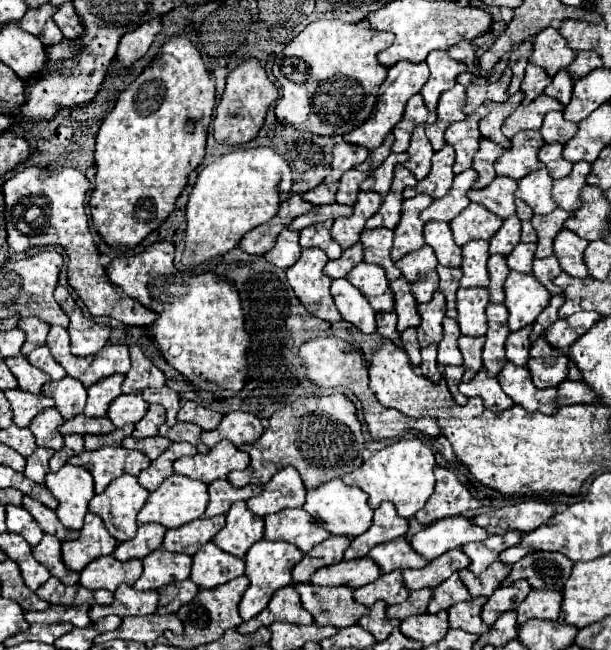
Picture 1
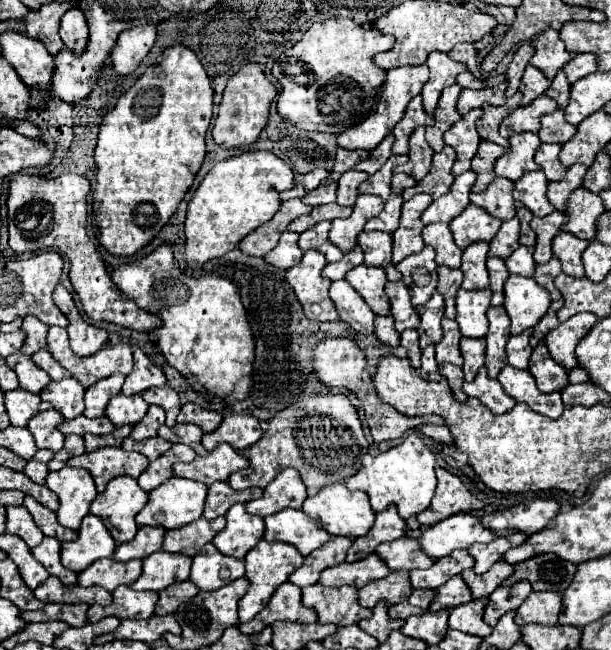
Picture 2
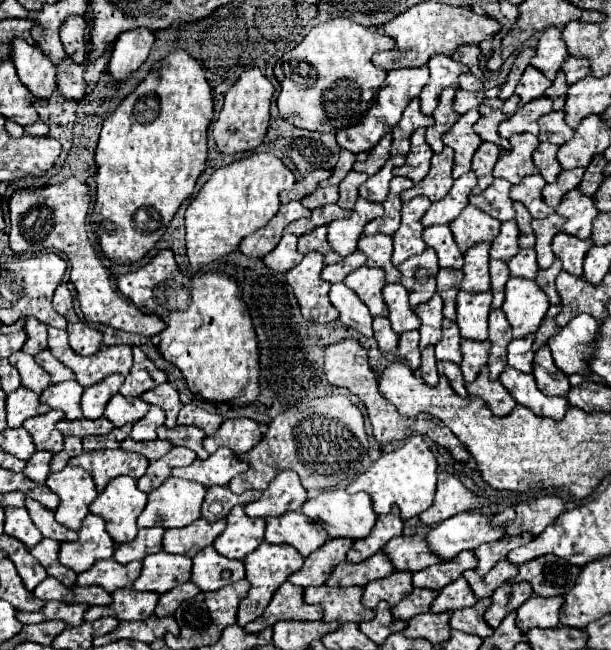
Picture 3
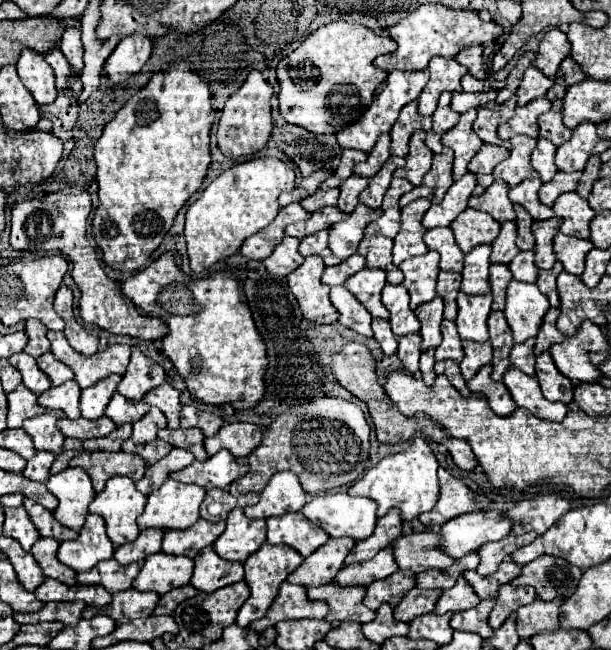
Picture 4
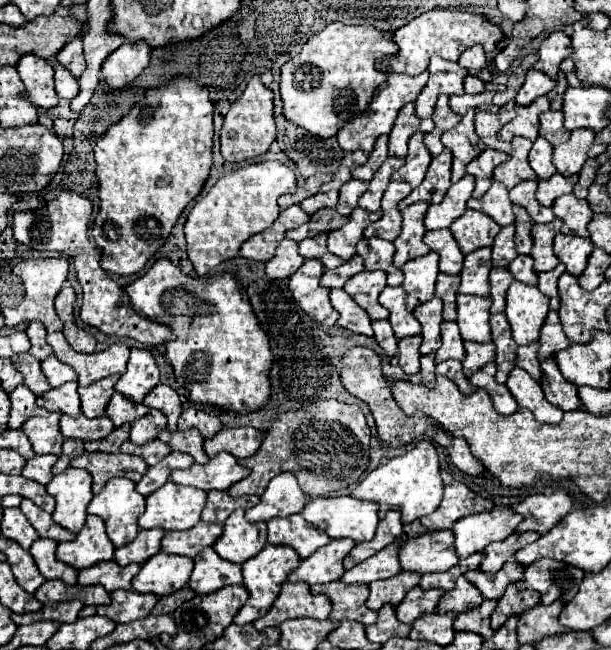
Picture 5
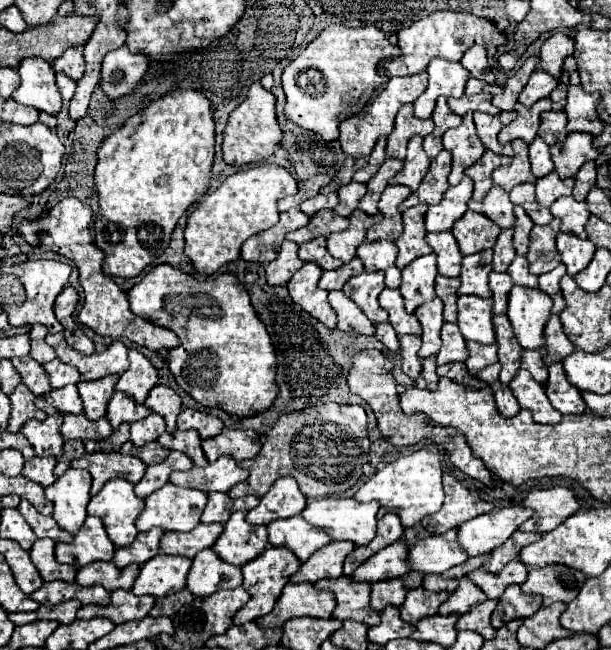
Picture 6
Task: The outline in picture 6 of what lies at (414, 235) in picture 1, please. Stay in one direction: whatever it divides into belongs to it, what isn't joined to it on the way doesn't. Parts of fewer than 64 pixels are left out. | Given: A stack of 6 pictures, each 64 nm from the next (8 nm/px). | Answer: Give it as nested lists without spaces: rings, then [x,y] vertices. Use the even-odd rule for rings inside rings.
[[[418,204],[414,208],[408,208],[402,212],[402,220],[404,220],[404,234],[396,240],[396,246],[400,248],[398,252],[398,268],[406,268],[414,258],[430,254],[432,248],[426,244],[424,236],[426,236],[426,228],[424,228],[424,214],[426,214],[428,206]]]

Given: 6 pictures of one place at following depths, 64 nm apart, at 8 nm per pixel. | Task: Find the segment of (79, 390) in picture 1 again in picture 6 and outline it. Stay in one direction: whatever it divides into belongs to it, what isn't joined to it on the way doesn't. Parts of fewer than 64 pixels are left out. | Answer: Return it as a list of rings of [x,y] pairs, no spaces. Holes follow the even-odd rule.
[[[68,384],[58,390],[50,390],[44,396],[36,398],[36,408],[50,414],[80,414],[82,412],[82,400],[78,394],[78,388]]]

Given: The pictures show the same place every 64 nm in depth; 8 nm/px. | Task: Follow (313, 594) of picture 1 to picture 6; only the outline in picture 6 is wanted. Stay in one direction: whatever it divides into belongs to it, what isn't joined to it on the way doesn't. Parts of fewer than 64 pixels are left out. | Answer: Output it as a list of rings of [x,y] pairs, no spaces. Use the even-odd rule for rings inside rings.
[[[350,576],[318,580],[316,588],[328,588],[336,596],[334,618],[338,620],[356,620],[368,626],[376,626],[380,622],[380,612],[370,606],[370,584],[354,582]]]

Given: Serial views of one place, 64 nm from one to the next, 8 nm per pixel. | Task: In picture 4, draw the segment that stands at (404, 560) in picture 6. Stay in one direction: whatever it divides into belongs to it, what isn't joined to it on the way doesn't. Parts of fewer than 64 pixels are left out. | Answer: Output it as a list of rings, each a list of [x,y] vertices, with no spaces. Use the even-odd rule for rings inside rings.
[[[388,546],[380,550],[372,560],[344,566],[334,578],[334,582],[340,586],[368,586],[374,580],[392,576],[394,572],[398,572],[398,568],[396,568],[396,560],[392,560],[392,546]]]

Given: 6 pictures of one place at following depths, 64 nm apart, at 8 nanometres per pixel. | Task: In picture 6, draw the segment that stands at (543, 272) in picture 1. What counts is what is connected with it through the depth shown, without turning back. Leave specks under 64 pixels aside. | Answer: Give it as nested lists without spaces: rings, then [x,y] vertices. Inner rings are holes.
[[[558,264],[556,270],[552,272],[546,272],[542,274],[538,280],[540,280],[540,290],[546,292],[552,300],[554,300],[554,308],[552,308],[552,314],[560,314],[564,308],[566,308],[566,302],[562,298],[562,292],[560,292],[560,278],[566,274],[566,266],[564,264]]]

